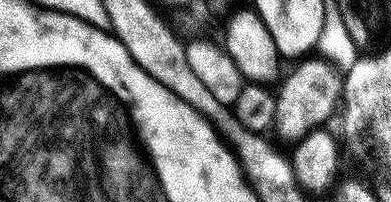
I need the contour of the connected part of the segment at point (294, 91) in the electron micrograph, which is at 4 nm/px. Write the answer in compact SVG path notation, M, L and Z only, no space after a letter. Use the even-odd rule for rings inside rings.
M309 55L304 59L298 60L297 65L290 71L289 75L280 82L281 89L277 93L277 120L275 127L277 131L281 131L285 136L290 137L290 142L296 143L305 136L309 130L321 127L326 124L325 120L329 116L338 112L341 103L341 90L343 88L343 73L330 60L322 59L317 55Z

